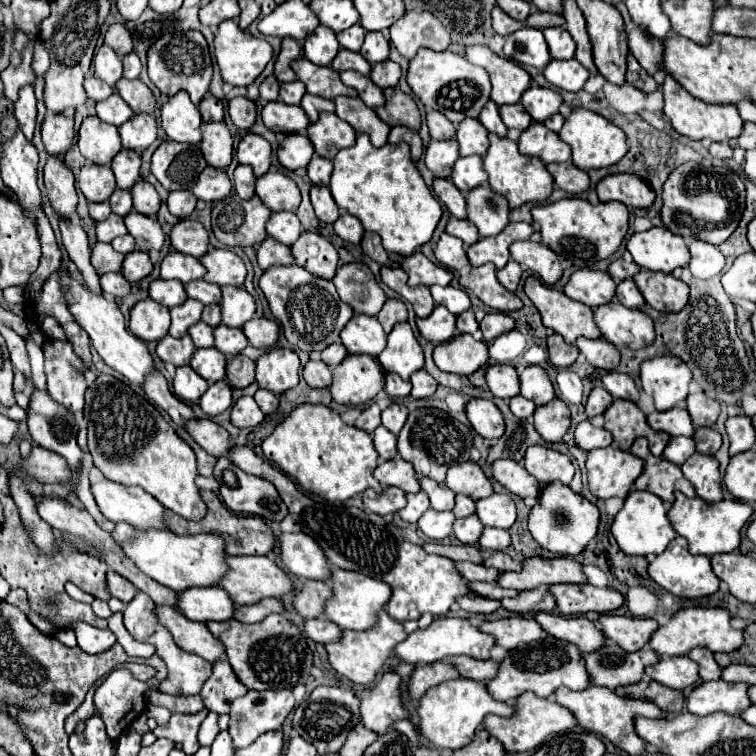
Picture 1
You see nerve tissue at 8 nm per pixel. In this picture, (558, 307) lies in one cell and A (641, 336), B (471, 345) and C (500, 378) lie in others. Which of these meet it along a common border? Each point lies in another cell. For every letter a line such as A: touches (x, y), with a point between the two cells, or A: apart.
A: touches (596, 323)
B: apart
C: apart

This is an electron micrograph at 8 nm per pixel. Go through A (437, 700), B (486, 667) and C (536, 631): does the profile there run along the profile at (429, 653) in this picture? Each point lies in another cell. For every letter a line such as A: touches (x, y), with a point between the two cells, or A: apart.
A: apart
B: touches (470, 657)
C: touches (488, 633)

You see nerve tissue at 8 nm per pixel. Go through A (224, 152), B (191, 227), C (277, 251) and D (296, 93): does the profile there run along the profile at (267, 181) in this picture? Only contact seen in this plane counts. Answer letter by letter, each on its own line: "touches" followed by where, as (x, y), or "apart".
A: apart
B: apart
C: apart
D: apart

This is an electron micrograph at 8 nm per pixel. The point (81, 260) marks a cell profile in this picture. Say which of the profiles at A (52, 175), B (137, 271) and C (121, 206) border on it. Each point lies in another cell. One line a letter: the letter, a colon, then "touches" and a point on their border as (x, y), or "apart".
A: touches (67, 217)
B: apart
C: apart

